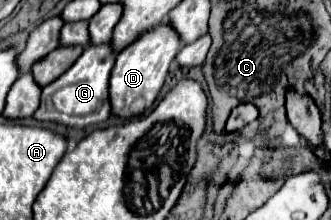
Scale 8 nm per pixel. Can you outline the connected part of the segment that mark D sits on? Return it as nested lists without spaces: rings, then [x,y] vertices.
[[[160,24],[146,34],[140,36],[134,44],[124,48],[116,56],[116,64],[110,72],[110,82],[108,82],[108,94],[112,100],[112,116],[118,118],[132,118],[132,116],[142,116],[158,98],[164,80],[168,76],[168,68],[174,60],[174,56],[180,52],[182,42],[176,32],[168,24]]]

